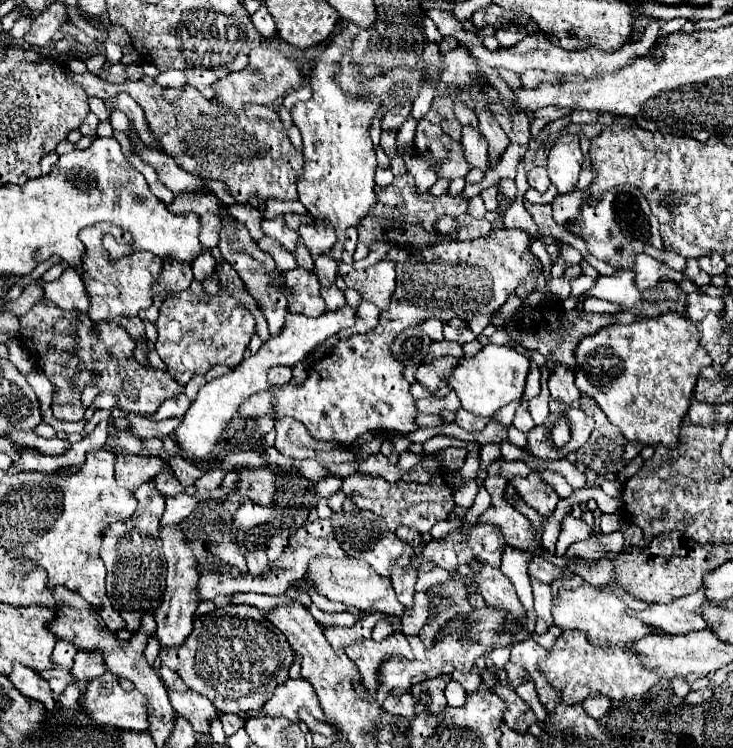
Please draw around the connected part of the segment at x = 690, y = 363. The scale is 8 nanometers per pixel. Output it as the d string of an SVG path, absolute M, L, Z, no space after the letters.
M665 311L655 319L639 319L631 325L609 325L593 335L585 335L575 349L575 385L593 397L607 419L621 429L625 439L641 445L677 445L677 429L689 409L697 375L703 367L711 365L711 357L699 345L699 329L691 319L679 313Z

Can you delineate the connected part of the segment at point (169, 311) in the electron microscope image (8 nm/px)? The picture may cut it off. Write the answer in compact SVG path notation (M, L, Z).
M223 289L217 295L205 295L199 299L191 291L181 291L163 301L157 319L157 353L167 363L167 369L179 385L195 373L207 373L213 365L235 367L243 359L243 351L255 333L255 319Z

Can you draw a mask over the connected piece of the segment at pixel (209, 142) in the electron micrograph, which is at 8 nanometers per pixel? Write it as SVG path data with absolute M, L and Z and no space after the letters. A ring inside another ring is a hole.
M89 71L83 75L71 73L71 81L79 83L89 97L106 100L127 91L143 107L153 135L161 141L167 155L171 155L181 169L201 177L201 179L219 179L227 183L231 195L237 203L247 203L249 199L279 199L295 201L297 199L297 181L303 171L303 157L297 151L277 115L277 111L261 105L249 105L245 113L229 113L229 117L217 117L213 101L207 101L191 85L183 87L183 93L173 103L165 101L161 85L147 85L141 81L127 81L112 84L101 81Z

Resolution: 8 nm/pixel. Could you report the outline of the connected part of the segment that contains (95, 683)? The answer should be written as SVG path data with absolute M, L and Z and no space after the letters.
M105 671L105 675L95 677L87 683L87 689L79 701L79 709L81 709L81 713L85 713L93 721L97 721L99 725L113 725L119 729L133 729L133 731L145 731L145 725L147 725L145 697L141 697L141 693L137 693L137 689L123 691L117 677L111 671Z

